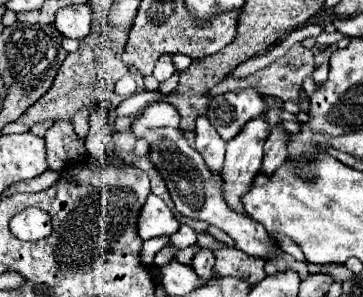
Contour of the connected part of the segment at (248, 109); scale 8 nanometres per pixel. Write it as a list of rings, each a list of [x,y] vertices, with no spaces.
[[[236,90],[224,96],[214,96],[208,106],[208,120],[224,140],[232,140],[246,122],[262,116],[266,110],[264,98],[254,90]]]

